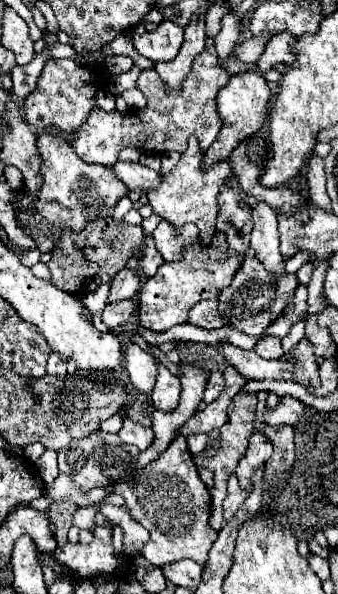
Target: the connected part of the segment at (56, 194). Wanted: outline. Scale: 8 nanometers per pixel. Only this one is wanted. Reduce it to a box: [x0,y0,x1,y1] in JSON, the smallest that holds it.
[26,131,130,253]

